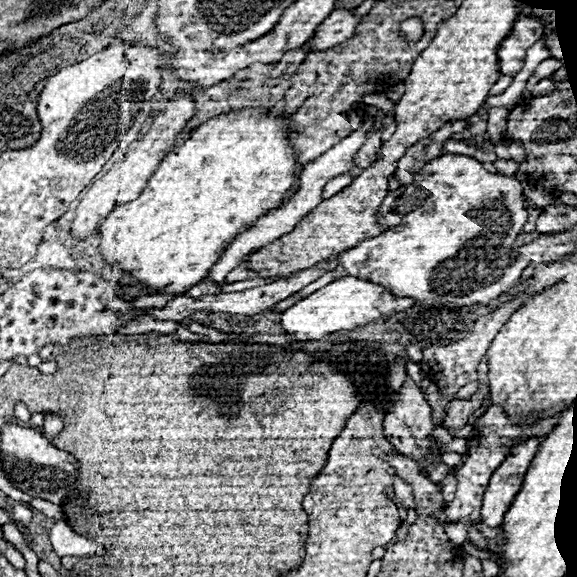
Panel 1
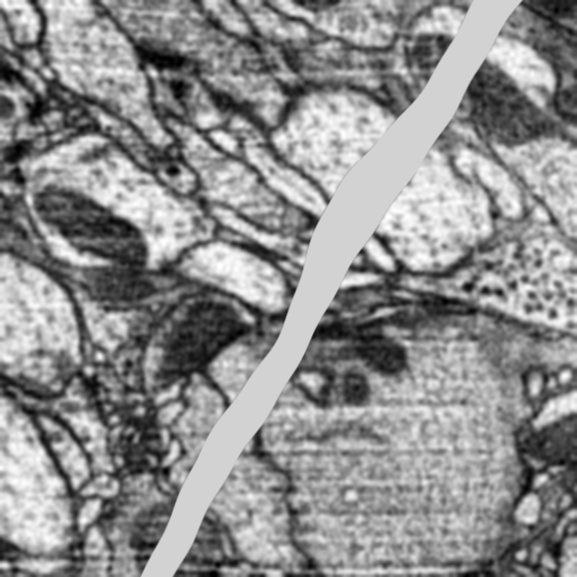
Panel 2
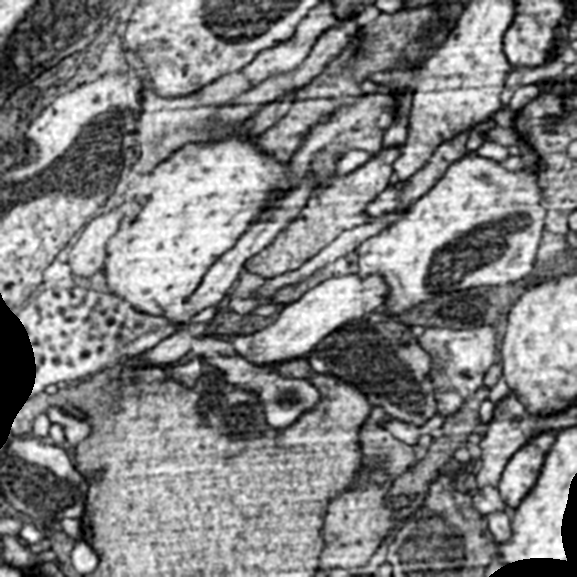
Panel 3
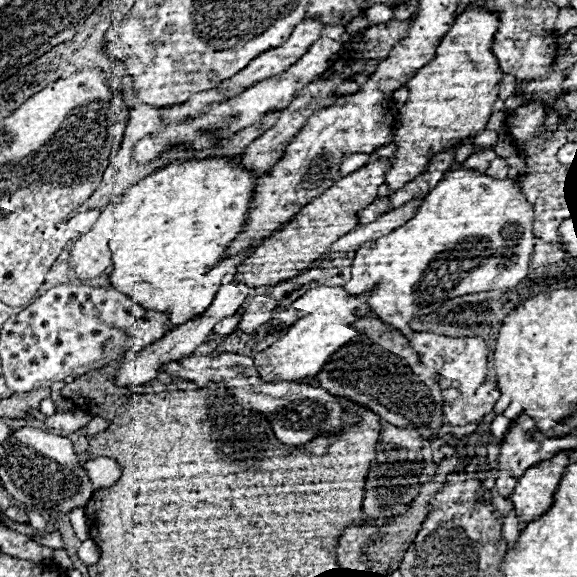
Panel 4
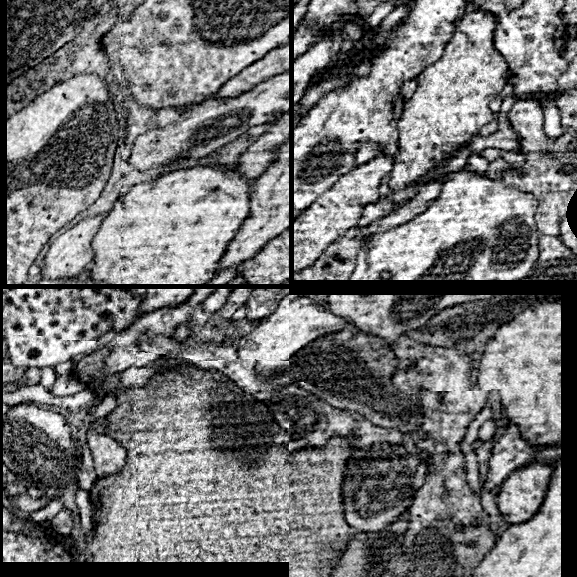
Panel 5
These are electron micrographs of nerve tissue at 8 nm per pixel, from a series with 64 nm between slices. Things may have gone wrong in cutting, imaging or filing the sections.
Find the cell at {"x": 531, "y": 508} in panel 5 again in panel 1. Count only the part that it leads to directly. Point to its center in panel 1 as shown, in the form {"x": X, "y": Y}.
{"x": 507, "y": 482}

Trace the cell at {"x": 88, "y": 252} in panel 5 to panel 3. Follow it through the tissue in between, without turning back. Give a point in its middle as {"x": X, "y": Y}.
{"x": 87, "y": 259}

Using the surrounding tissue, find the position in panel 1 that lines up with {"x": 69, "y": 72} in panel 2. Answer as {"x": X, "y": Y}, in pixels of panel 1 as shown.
{"x": 468, "y": 101}

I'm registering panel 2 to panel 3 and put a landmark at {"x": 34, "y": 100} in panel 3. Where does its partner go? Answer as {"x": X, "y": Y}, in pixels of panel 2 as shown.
{"x": 556, "y": 48}

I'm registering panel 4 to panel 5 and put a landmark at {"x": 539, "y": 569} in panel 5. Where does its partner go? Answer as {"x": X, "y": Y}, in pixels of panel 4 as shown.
{"x": 556, "y": 566}

